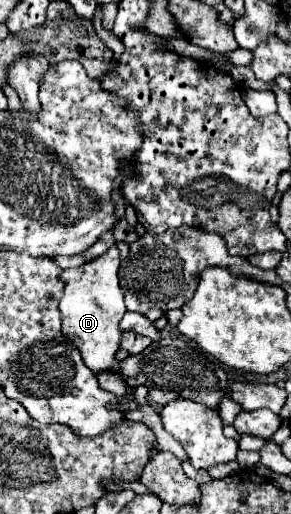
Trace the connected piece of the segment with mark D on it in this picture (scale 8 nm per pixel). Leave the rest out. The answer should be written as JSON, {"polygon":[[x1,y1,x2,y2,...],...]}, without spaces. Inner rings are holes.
{"polygon":[[112,246,112,250,108,250,100,258,86,262,84,266,68,268,62,272,62,280,66,280,64,294,60,300,62,332,76,344,84,364,94,374,106,370,120,374,120,362,114,356,120,348,120,338,122,338,120,320,126,314,126,306,118,282,118,266,120,266,120,254,118,248]]}

